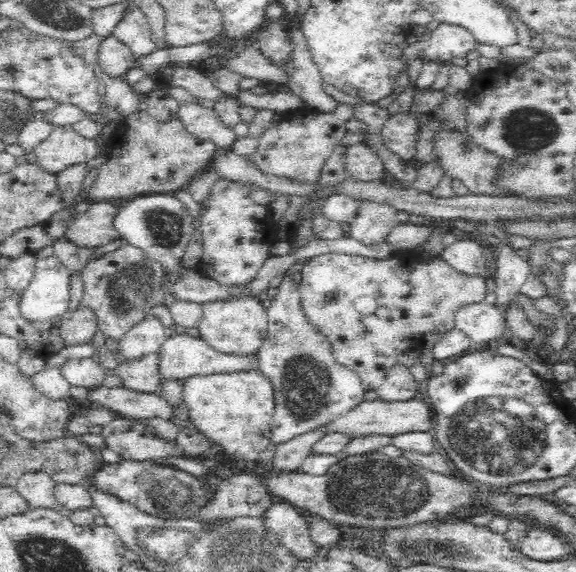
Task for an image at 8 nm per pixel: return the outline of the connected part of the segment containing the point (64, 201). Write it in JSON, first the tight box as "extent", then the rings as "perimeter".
{"extent":[56,164,88,232],"perimeter":[[[76,164],[57,175],[56,186],[61,196],[61,209],[59,211],[70,211],[64,215],[64,232],[68,232],[70,225],[78,219],[78,204],[82,185],[88,174],[85,164]]]}

